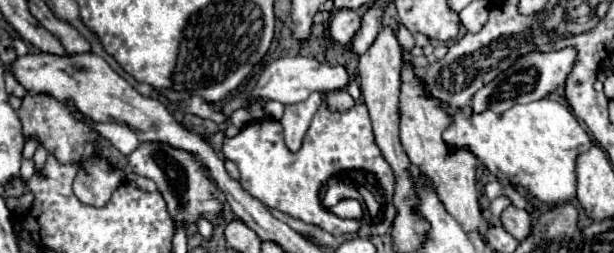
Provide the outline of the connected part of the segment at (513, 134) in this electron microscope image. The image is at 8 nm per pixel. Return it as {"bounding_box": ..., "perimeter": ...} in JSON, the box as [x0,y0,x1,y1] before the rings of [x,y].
{"bounding_box":[444,99,594,205],"perimeter":[[[540,99],[526,105],[514,105],[502,117],[492,111],[484,111],[480,115],[470,117],[454,117],[452,125],[444,131],[444,141],[450,147],[468,147],[500,181],[510,181],[512,185],[524,187],[530,195],[534,195],[540,203],[556,205],[570,203],[576,197],[576,157],[588,151],[594,145],[594,139],[588,131],[576,121],[572,111],[566,105],[560,105],[552,99]]]}

